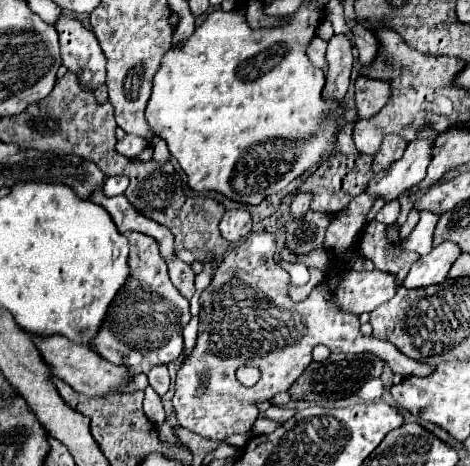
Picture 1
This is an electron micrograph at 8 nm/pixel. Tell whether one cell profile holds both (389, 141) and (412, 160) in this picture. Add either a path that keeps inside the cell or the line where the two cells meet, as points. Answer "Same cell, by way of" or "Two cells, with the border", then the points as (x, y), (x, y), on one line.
Two cells, with the border (375, 173), (382, 172), (382, 170), (391, 166), (394, 162), (400, 160), (409, 143)

